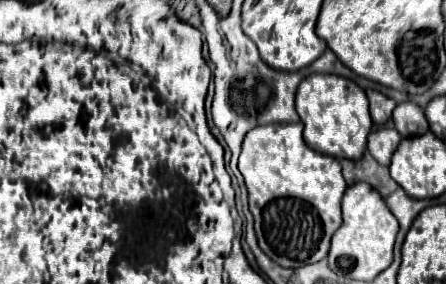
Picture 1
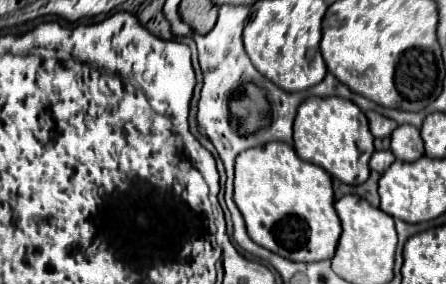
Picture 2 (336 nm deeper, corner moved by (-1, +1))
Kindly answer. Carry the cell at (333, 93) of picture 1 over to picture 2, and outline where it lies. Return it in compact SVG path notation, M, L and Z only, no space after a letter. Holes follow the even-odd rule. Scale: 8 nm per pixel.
M307 98L299 106L293 124L293 148L301 160L325 168L333 178L345 184L363 184L369 178L373 136L365 114L349 100Z

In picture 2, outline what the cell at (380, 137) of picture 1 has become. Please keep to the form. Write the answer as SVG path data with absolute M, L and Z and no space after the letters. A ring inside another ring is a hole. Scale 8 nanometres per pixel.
M373 152L369 166L371 166L371 170L383 174L393 162L395 162L395 156L391 152Z

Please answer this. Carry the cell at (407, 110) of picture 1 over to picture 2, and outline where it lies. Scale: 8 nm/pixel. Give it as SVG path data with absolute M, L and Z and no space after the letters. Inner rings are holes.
M409 124L397 126L395 132L391 134L391 152L397 160L403 160L403 162L419 160L425 154L419 130Z

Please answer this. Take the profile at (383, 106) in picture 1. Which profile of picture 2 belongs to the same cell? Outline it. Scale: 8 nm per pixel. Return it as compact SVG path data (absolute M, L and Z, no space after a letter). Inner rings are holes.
M367 112L365 116L369 120L369 130L371 130L371 134L375 138L387 138L397 128L397 124L393 120L389 120L389 118L385 118L385 116L377 114L377 112Z

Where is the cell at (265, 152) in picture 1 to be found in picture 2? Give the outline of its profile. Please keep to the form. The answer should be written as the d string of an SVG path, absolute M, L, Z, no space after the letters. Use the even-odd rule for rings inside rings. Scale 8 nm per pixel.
M271 142L241 152L235 162L233 200L255 244L293 262L333 258L341 236L341 224L333 208L331 176L323 168L303 162L291 146Z

